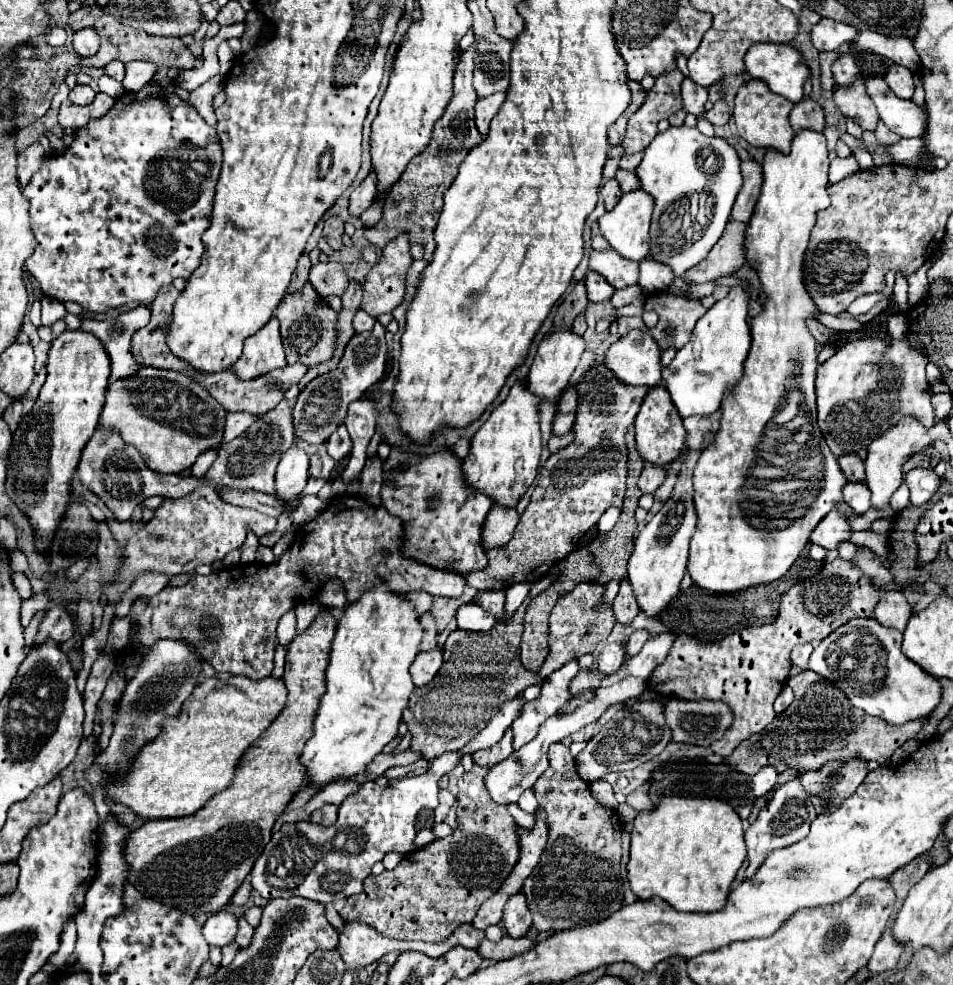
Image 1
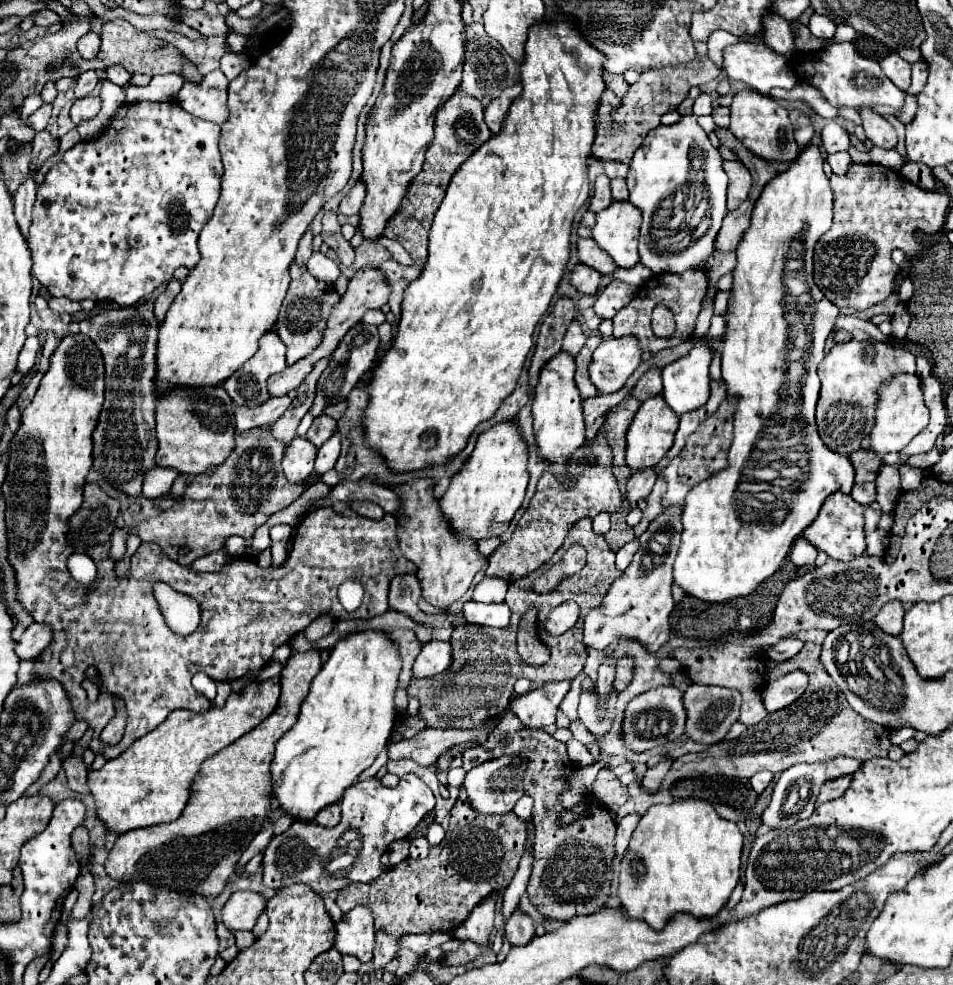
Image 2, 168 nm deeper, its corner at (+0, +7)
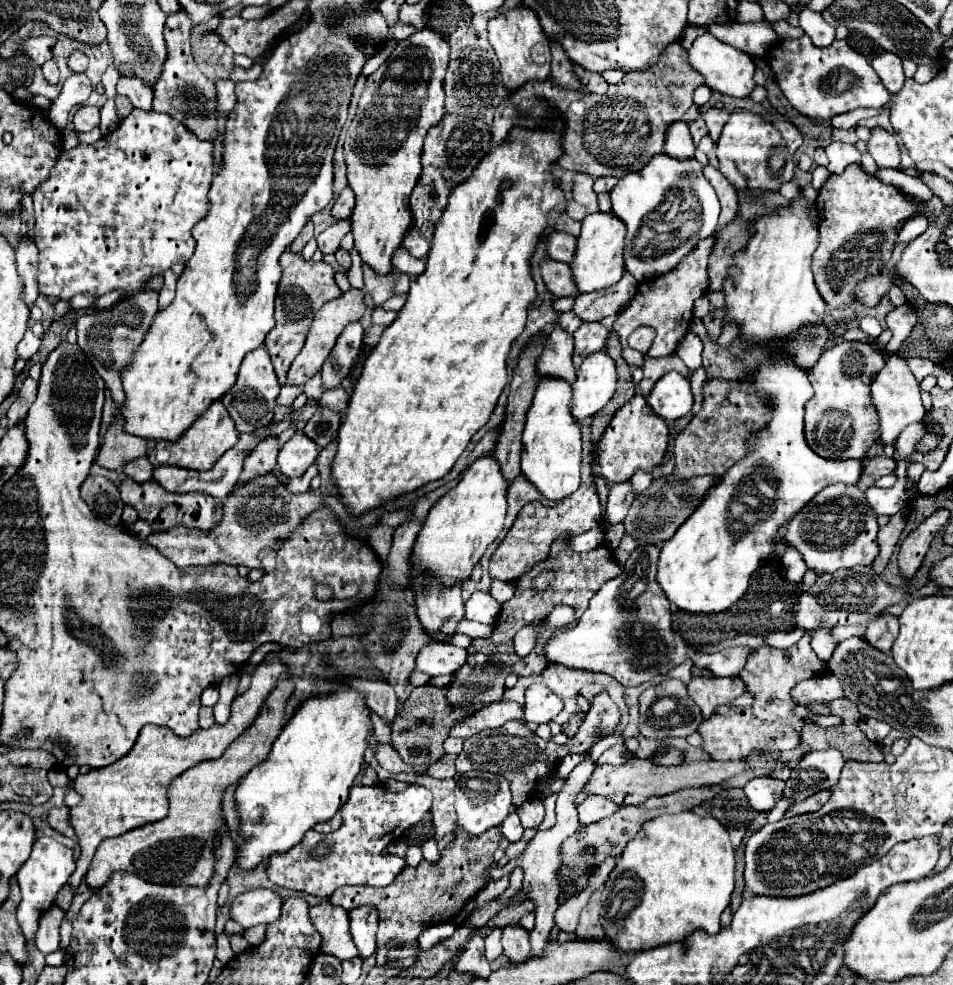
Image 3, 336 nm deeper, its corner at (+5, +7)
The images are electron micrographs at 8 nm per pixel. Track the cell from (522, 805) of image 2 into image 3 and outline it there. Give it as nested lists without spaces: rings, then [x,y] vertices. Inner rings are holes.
[[[509,813],[507,819],[501,823],[501,831],[503,831],[503,837],[509,839],[511,843],[519,841],[521,835],[523,835],[523,825],[519,821],[519,815],[517,813]]]

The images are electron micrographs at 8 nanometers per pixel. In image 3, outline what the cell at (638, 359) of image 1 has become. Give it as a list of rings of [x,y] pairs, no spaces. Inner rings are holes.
[[[605,349],[583,359],[573,387],[571,411],[577,421],[599,413],[615,393],[617,367]]]

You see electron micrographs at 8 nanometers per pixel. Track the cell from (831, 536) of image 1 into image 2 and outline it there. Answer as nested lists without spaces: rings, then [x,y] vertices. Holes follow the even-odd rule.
[[[836,491],[834,495],[826,497],[824,505],[818,511],[818,517],[806,531],[802,531],[802,537],[812,543],[818,551],[824,551],[828,557],[838,561],[852,561],[854,557],[864,555],[866,551],[866,531],[864,531],[864,507],[856,503],[850,495],[844,495]]]

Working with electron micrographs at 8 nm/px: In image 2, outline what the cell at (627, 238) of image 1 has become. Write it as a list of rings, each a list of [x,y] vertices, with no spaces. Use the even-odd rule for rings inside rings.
[[[614,201],[596,215],[592,239],[620,269],[630,269],[638,263],[640,223],[642,215],[632,203]]]

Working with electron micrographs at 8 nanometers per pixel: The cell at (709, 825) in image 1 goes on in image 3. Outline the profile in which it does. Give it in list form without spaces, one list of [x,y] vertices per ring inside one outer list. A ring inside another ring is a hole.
[[[685,811],[651,819],[645,823],[643,833],[645,837],[635,837],[627,843],[605,883],[601,897],[605,937],[617,943],[623,951],[641,951],[671,941],[683,941],[695,929],[717,933],[721,929],[719,915],[729,905],[735,887],[735,853],[729,831],[713,817],[699,817],[691,811]]]

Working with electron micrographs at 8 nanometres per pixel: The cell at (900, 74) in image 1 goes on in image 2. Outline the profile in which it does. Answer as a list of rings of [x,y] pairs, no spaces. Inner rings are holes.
[[[890,53],[888,57],[884,57],[880,61],[880,67],[896,87],[900,87],[902,91],[910,87],[910,63],[906,63],[898,53]]]

